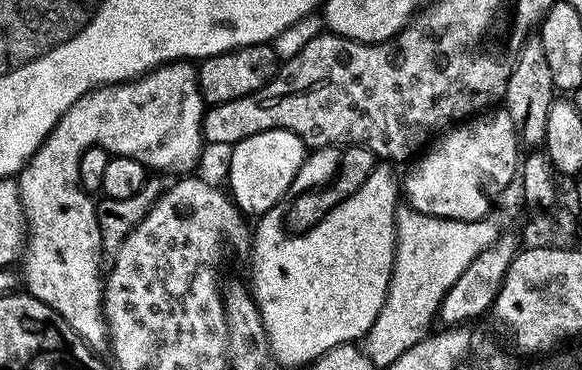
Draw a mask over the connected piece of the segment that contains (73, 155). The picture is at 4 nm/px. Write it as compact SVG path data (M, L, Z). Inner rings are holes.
M184 59L170 61L168 65L159 65L143 77L133 81L121 81L118 85L101 85L89 91L65 111L55 125L53 131L41 143L39 150L27 161L26 167L19 172L19 194L23 199L23 208L27 215L29 236L21 254L21 279L26 292L32 297L41 299L81 339L90 349L103 351L108 348L107 320L103 314L103 289L105 286L105 254L99 217L95 213L96 202L92 194L86 193L81 187L79 168L81 155L95 145L117 157L132 157L148 170L164 169L174 175L187 175L199 161L205 150L203 139L203 114L205 102L203 92L199 89L199 71L192 62Z

